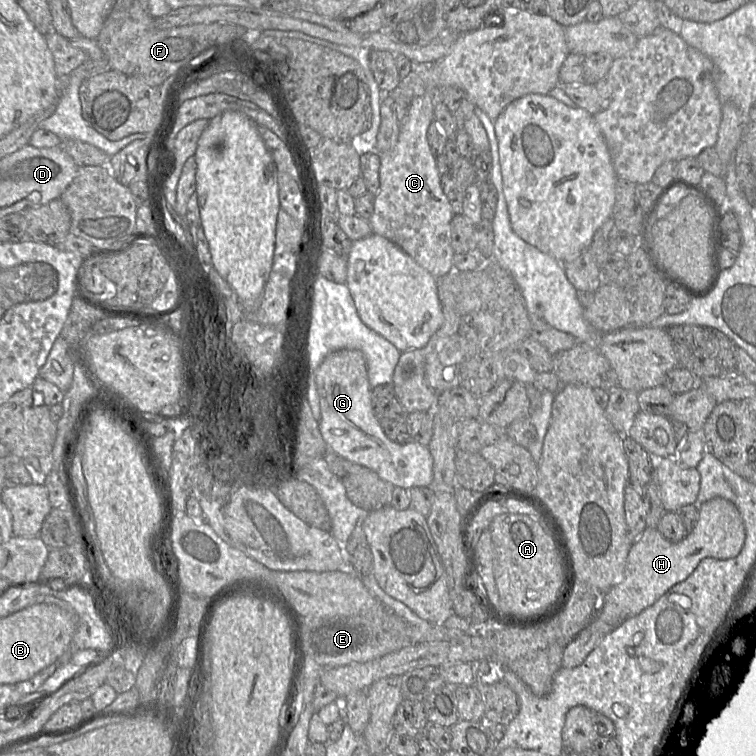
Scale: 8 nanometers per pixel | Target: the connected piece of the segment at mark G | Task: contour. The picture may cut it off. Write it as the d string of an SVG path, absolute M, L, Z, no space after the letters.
M342 349L329 354L316 370L316 387L321 411L319 429L330 450L369 468L394 487L409 490L432 486L433 458L428 446L415 441L399 444L384 434L372 408L367 362L361 351Z

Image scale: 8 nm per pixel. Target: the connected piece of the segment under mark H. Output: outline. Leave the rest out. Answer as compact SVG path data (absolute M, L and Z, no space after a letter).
M719 497L698 506L696 525L679 542L670 542L657 528L646 527L632 543L624 579L601 595L596 617L609 625L620 625L653 605L675 584L688 578L704 558L729 559L737 556L744 540L745 529L738 509L732 502Z

